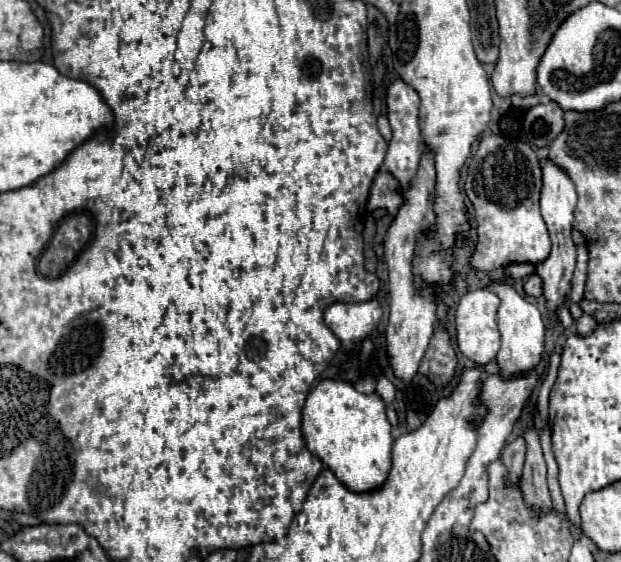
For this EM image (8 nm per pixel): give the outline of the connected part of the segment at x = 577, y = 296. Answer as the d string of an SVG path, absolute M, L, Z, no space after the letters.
M579 245L577 247L577 267L575 267L575 275L573 275L573 289L571 289L571 295L569 299L573 303L581 303L583 299L583 293L585 293L585 279L587 279L587 247L585 245Z

